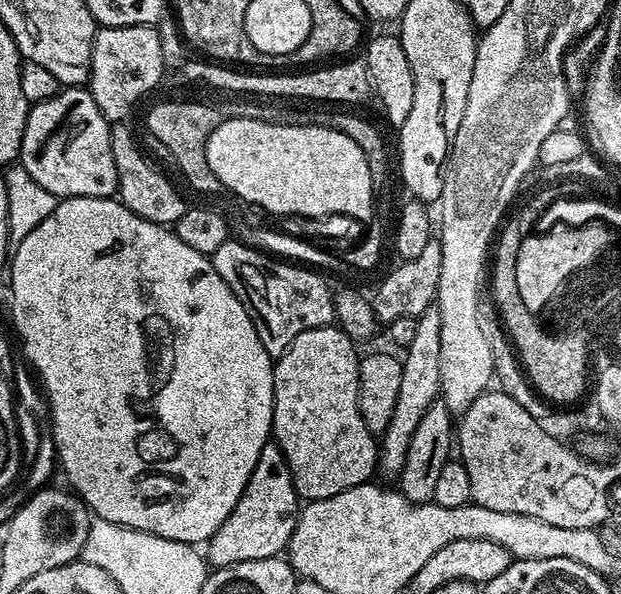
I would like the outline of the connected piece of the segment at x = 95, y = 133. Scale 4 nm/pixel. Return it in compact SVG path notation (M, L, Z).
M63 87L59 92L54 93L51 97L46 97L44 101L36 101L28 108L27 122L25 123L25 131L23 132L23 142L19 148L18 160L21 165L27 169L28 173L34 178L41 188L45 188L51 192L57 199L64 197L109 197L114 198L119 192L119 172L115 166L115 159L113 157L113 147L111 146L111 139L113 136L112 122L108 121L104 115L101 107L97 105L93 99L90 88L87 87Z

